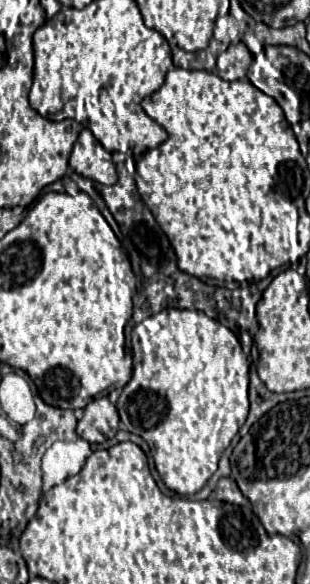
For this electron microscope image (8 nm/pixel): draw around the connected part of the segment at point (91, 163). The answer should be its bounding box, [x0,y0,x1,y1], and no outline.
[69,128,117,184]

